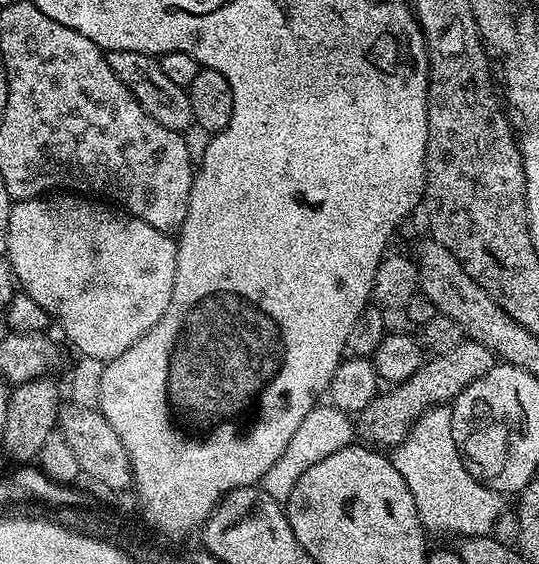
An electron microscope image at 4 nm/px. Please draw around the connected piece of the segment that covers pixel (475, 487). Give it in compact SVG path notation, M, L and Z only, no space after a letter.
M448 405L434 406L424 414L392 451L393 466L399 476L403 476L426 531L457 534L461 538L489 536L493 526L501 519L503 498L490 486L483 485L465 466L455 448L455 440L449 435L452 415Z

